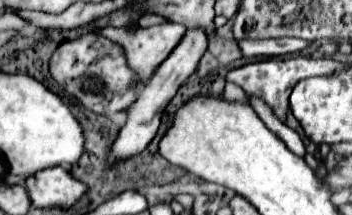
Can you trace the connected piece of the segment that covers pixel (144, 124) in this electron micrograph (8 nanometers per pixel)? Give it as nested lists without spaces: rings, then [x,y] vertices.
[[[189,28],[185,32],[185,36],[181,38],[181,42],[173,48],[173,52],[169,54],[169,58],[165,58],[161,62],[161,66],[153,72],[153,76],[149,78],[147,86],[139,92],[139,98],[137,102],[129,108],[129,116],[127,116],[127,122],[123,124],[123,128],[119,130],[119,136],[117,140],[113,142],[113,160],[123,160],[123,158],[129,158],[129,156],[135,156],[139,152],[143,152],[147,148],[147,144],[153,140],[157,128],[159,128],[159,120],[161,120],[161,112],[165,110],[165,106],[169,104],[169,100],[175,96],[177,88],[197,70],[197,64],[203,56],[203,52],[207,50],[207,44],[209,44],[209,38],[207,38],[207,32],[203,28]]]

